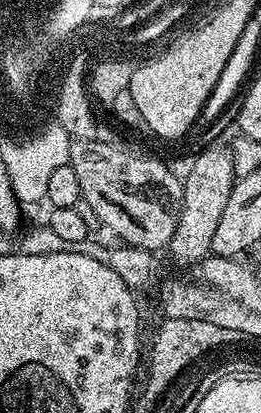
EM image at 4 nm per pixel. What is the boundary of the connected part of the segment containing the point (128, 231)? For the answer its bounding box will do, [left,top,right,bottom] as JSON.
[69,140,184,252]

